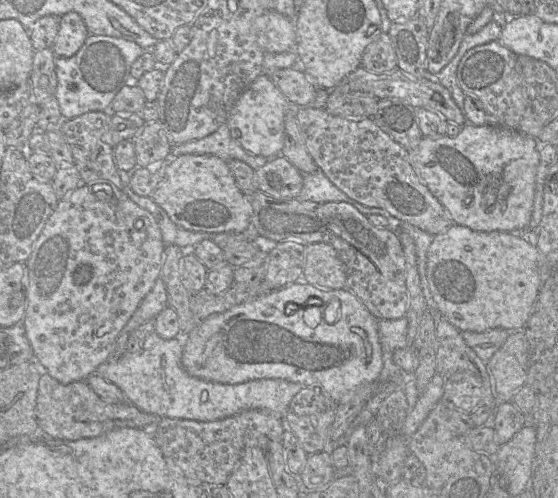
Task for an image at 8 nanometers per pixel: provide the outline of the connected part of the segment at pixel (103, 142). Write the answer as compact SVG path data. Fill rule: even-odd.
M91 111L73 119L65 120L60 131L72 152L73 162L80 173L81 183L106 179L124 191L125 185L129 185L132 172L118 169L113 156L113 147L107 143L108 112Z

